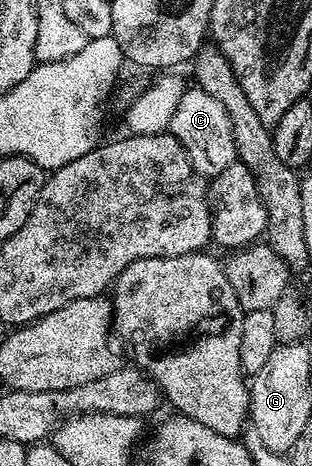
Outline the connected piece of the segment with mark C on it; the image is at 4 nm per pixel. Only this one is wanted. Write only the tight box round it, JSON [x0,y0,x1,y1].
[169,87,236,179]

